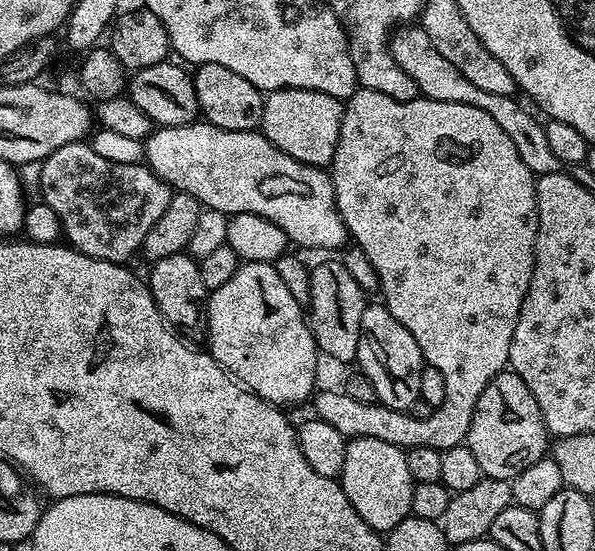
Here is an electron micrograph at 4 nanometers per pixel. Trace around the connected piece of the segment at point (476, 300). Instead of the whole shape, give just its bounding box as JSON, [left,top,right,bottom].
[315,88,536,450]

